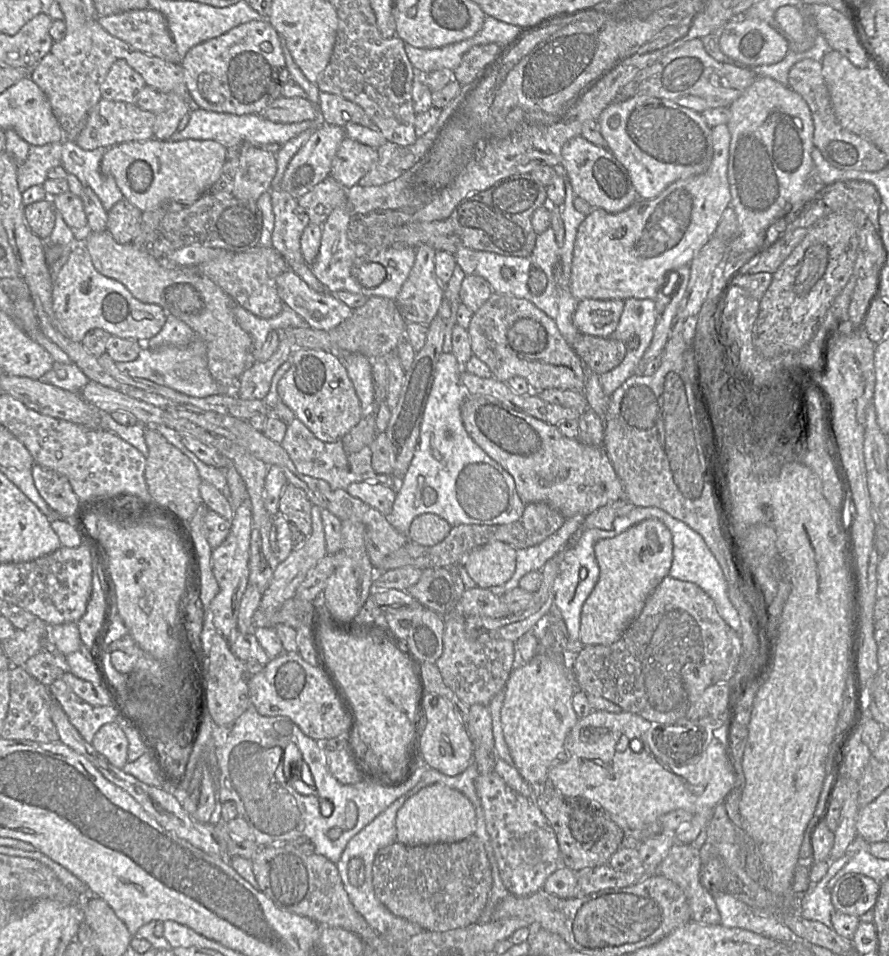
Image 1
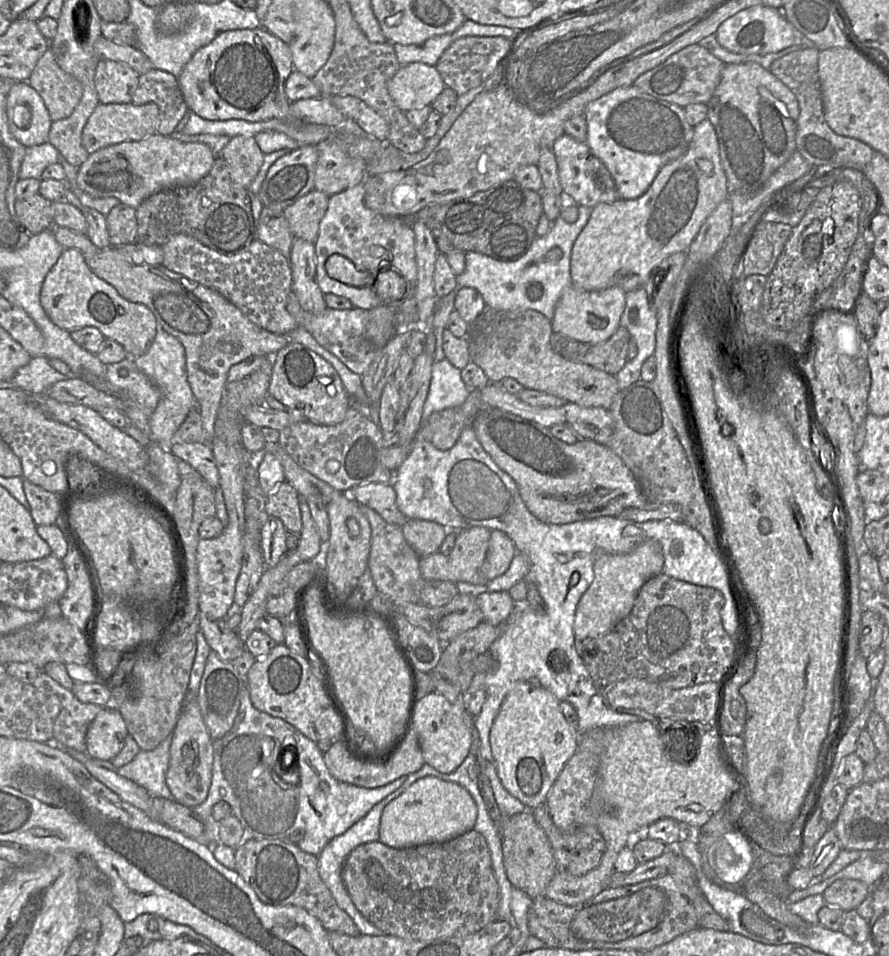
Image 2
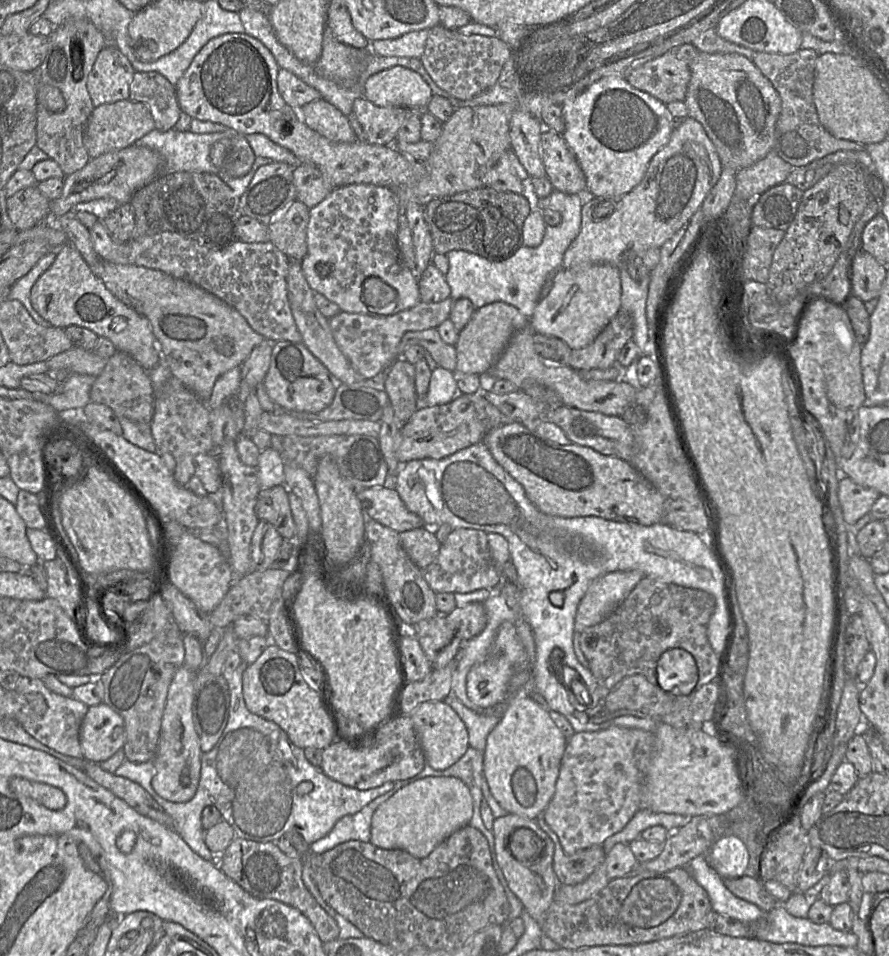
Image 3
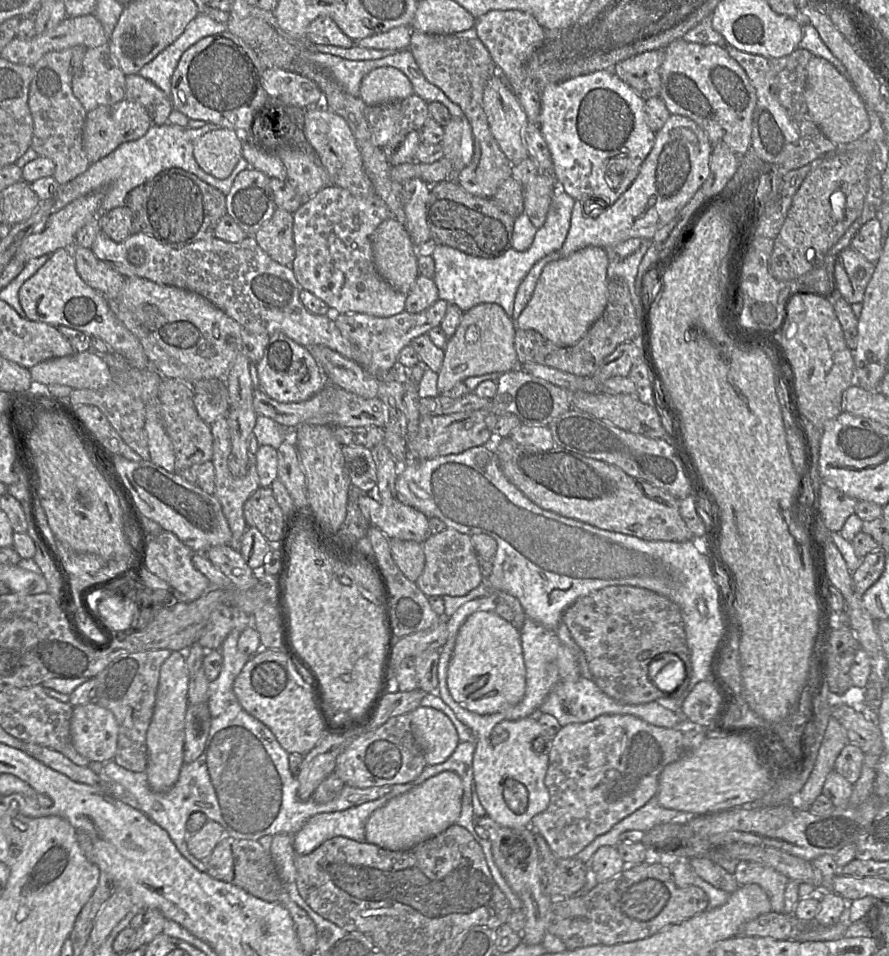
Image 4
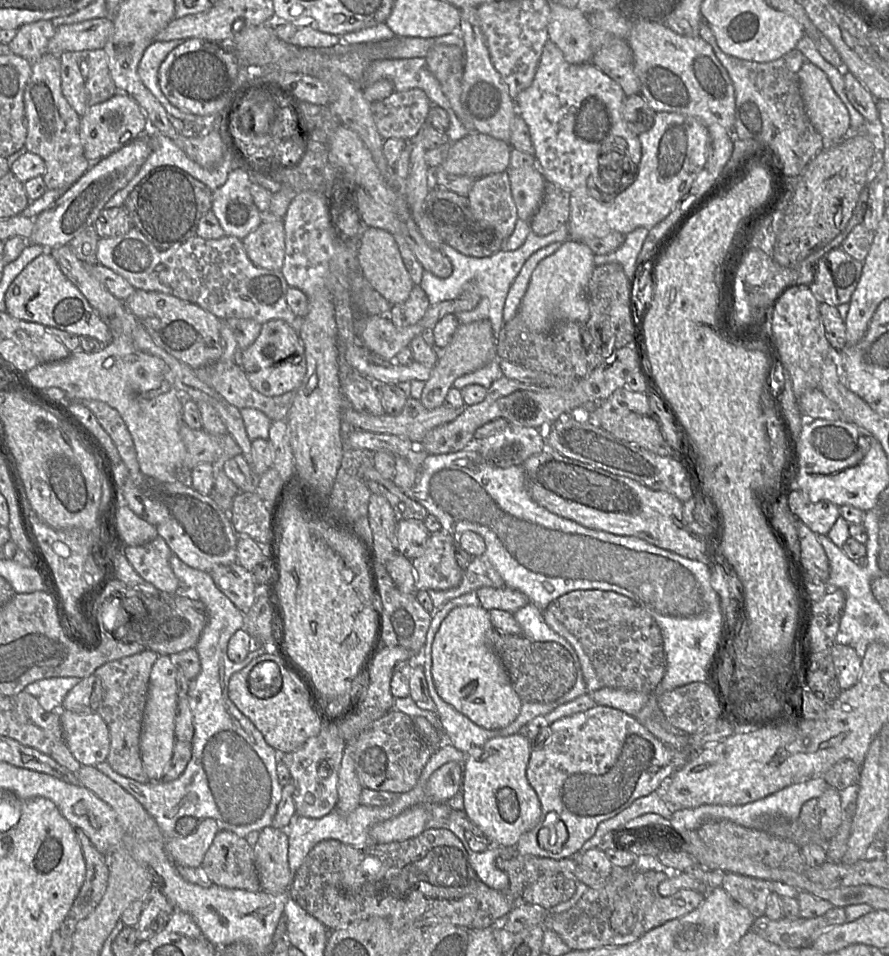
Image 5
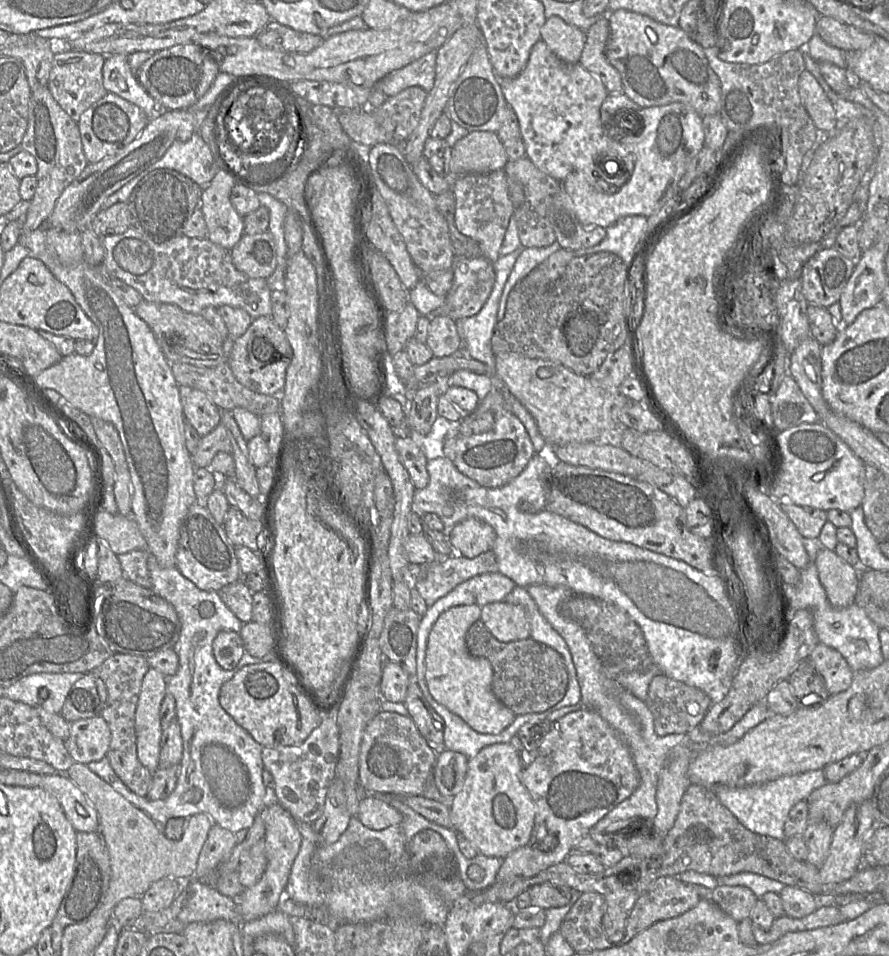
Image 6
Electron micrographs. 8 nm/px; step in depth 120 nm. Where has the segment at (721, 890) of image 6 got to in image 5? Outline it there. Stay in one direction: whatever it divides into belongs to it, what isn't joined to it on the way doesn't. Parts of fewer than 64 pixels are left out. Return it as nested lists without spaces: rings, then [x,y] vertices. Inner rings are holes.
[[[728,872],[720,886],[747,908],[754,918],[764,915],[767,900],[772,893],[770,881]]]

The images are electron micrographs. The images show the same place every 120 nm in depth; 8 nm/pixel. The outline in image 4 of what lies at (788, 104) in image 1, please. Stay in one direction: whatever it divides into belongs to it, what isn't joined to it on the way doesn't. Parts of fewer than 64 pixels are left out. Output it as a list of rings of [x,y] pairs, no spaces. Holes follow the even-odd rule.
[[[677,39],[664,49],[659,73],[659,98],[671,115],[677,114],[693,120],[705,131],[712,145],[725,143],[740,157],[748,152],[756,92],[744,69],[723,47]]]

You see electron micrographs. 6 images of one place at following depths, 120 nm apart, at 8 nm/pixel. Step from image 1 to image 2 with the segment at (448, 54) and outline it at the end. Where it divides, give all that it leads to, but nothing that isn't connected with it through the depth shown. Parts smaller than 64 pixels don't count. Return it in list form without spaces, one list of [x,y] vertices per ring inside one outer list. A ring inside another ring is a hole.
[[[438,35],[420,45],[393,44],[396,57],[401,65],[424,63],[435,66],[442,53],[457,39],[453,35]]]

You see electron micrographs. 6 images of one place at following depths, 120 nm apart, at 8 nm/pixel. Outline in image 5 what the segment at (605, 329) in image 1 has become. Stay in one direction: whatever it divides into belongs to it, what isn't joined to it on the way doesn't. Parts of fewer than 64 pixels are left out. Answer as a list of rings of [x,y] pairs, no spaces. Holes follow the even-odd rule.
[[[568,238],[554,254],[537,265],[518,311],[531,331],[547,334],[560,322],[586,322],[589,319],[587,287],[596,266],[594,257],[586,244]]]

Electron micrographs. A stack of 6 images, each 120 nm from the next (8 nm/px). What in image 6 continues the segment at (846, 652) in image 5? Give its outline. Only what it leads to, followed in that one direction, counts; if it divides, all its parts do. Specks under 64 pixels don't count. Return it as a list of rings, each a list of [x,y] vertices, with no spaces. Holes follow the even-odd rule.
[[[818,643],[809,660],[823,677],[830,696],[843,692],[851,686],[854,671],[839,651]]]

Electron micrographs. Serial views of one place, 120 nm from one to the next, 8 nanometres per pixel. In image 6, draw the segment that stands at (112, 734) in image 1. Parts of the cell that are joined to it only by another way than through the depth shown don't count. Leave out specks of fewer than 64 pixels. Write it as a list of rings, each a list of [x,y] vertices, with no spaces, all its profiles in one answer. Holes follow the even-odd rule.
[[[98,715],[69,723],[68,738],[64,743],[75,763],[87,765],[106,757],[110,740],[109,727]]]

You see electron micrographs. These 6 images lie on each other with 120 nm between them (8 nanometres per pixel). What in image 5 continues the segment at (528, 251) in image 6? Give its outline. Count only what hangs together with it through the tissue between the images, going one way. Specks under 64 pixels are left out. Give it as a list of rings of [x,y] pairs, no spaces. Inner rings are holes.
[[[552,243],[532,254],[522,266],[520,272],[512,282],[508,291],[504,309],[503,319],[504,322],[510,321],[519,311],[520,303],[527,291],[531,276],[537,265],[548,256],[554,254],[562,243]]]

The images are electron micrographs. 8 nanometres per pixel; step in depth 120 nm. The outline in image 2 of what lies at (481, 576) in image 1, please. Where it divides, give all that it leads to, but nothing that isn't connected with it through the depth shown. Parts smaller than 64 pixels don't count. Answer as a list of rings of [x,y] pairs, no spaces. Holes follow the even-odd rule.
[[[491,530],[489,547],[482,565],[482,574],[491,581],[504,574],[509,568],[516,547],[511,538],[500,530]]]

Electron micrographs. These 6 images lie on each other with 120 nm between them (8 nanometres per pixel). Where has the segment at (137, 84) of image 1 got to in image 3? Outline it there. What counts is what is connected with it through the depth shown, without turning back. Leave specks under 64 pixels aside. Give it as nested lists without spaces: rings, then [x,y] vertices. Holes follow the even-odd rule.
[[[113,44],[100,51],[87,80],[93,105],[129,99],[130,84],[136,70],[128,58]]]

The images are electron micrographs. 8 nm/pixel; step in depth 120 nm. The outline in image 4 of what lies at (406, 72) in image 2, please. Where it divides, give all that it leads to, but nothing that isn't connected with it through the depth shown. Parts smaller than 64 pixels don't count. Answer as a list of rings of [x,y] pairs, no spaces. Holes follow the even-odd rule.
[[[391,66],[370,71],[360,85],[360,98],[367,106],[401,100],[413,94],[407,76]]]

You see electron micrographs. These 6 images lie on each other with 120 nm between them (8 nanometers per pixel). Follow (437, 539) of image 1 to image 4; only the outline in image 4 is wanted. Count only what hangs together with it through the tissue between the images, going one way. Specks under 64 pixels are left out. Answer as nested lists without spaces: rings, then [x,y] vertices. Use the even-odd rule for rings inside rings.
[[[390,539],[393,560],[402,573],[416,582],[425,567],[423,544],[412,540]]]

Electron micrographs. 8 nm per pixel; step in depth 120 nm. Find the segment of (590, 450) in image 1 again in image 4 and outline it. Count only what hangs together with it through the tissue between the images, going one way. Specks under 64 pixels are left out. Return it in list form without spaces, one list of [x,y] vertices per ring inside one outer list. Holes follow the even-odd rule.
[[[509,436],[496,438],[496,455],[501,470],[529,500],[538,507],[593,527],[633,536],[645,541],[692,540],[694,534],[679,513],[679,500],[668,492],[640,479],[627,475],[620,468],[584,457],[560,446],[544,450],[515,442]]]

